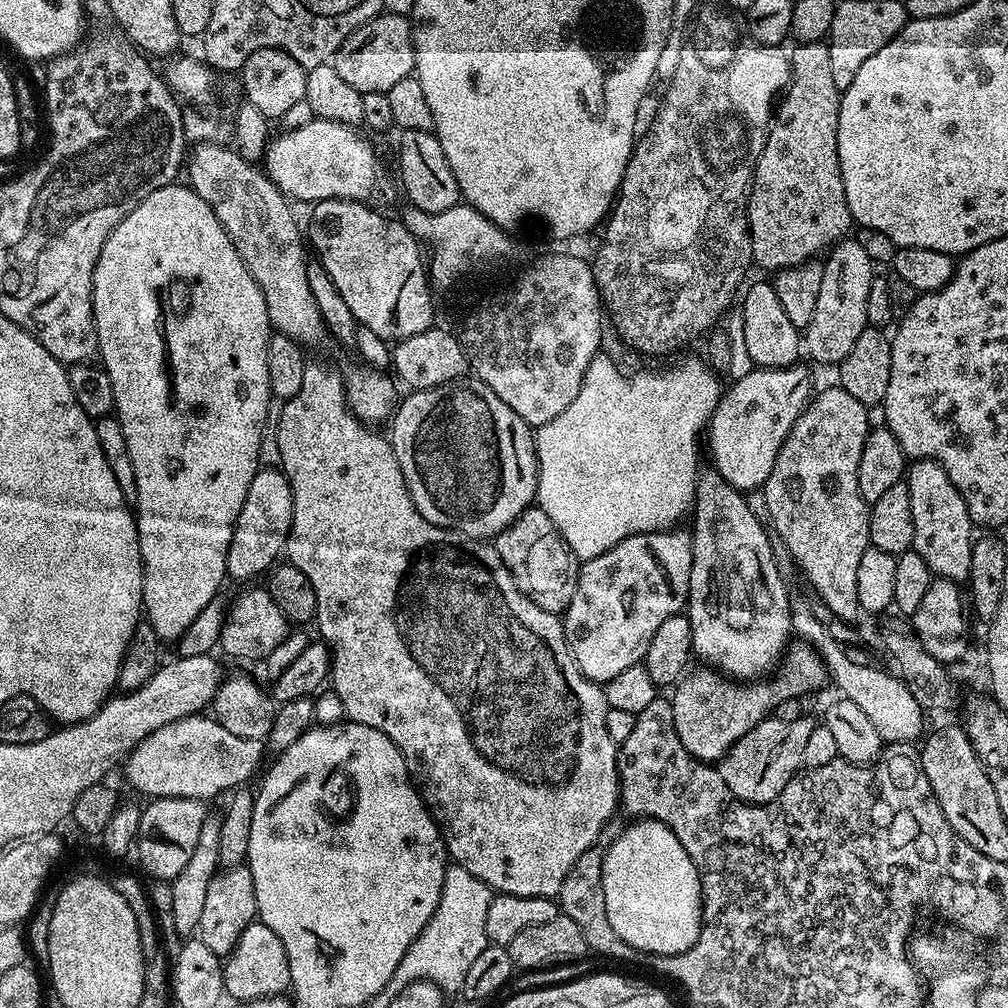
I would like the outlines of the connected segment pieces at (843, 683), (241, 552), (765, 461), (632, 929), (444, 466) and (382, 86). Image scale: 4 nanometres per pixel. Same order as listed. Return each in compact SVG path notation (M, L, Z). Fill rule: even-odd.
M800 598L791 599L791 622L793 633L803 642L811 645L824 662L829 681L841 691L845 699L857 703L866 718L873 723L883 743L913 743L922 734L923 708L909 692L903 680L897 675L888 674L874 667L874 664L860 664L847 661L845 647L836 641L826 626L814 617L812 604Z
M264 466L256 473L254 482L250 482L250 490L246 494L246 502L242 506L242 514L238 514L238 522L234 526L234 534L230 538L230 550L226 554L228 576L236 580L252 582L255 576L263 577L281 559L288 542L288 531L292 521L292 491L290 482L284 477L283 471L276 466Z
M797 362L791 368L758 368L740 379L733 379L721 395L712 419L706 425L711 467L730 486L745 494L763 489L770 470L790 434L794 422L814 395L812 376Z
M647 818L637 819L636 824L632 824L612 845L609 846L608 852L603 853L604 861L601 866L602 891L605 895L606 916L613 926L615 934L618 938L622 938L623 942L629 943L641 954L677 956L686 950L690 950L690 946L694 946L694 942L700 933L700 912L704 908L704 897L700 894L700 875L694 866L694 862L690 858L690 854L686 854L686 850L682 850L682 842L678 842L678 838L674 834L674 830L670 830L662 822L657 820L649 820Z
M461 378L452 380L440 388L421 388L409 391L407 394L409 396L405 400L403 397L397 403L396 410L390 417L390 425L392 424L390 439L394 454L398 458L398 466L406 478L410 498L414 502L418 514L422 514L422 518L443 528L455 528L458 532L475 536L477 540L488 540L495 538L505 526L518 519L525 510L533 507L538 490L538 462L536 461L536 441L533 429L522 418L518 418L518 414L514 414L514 410L510 410L510 406L506 406L506 402L502 402L502 398L498 398L498 394L494 394L494 390L490 390L490 386L486 386L481 380L475 378Z
M385 11L366 21L342 42L332 57L331 64L343 80L361 94L365 92L388 92L390 86L402 82L402 78L413 75L416 70L416 55L412 41L412 25L408 16Z

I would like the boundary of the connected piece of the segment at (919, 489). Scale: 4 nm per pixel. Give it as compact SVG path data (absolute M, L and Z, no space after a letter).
M914 460L907 465L906 483L910 490L910 514L914 514L914 538L911 551L922 554L933 577L942 580L967 581L974 525L962 494L950 482L946 470L933 460Z

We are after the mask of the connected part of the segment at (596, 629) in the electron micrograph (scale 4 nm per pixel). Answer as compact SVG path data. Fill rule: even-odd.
M665 530L631 536L598 554L598 558L581 563L576 593L564 609L562 619L576 665L582 674L586 674L586 678L603 686L610 678L622 674L622 670L630 670L635 664L641 663L646 650L650 650L650 638L654 638L658 626L685 607L690 586L692 537L687 531L680 531Z

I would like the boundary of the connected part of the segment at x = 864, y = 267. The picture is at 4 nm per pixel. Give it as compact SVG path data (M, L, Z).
M845 238L835 245L827 253L828 260L823 261L824 273L822 274L822 286L818 286L818 306L814 306L814 318L810 318L810 326L803 329L802 348L812 360L820 364L832 364L838 366L850 354L854 342L858 342L858 334L869 327L866 318L866 298L870 294L870 286L874 279L872 273L872 256L853 238Z

